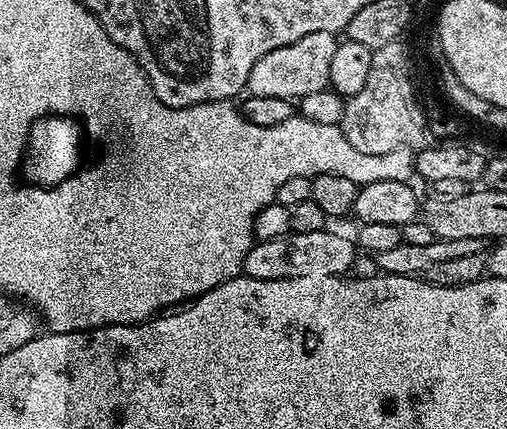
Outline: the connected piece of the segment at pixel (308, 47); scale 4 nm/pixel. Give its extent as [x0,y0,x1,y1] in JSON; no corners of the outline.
[248,32,338,102]

